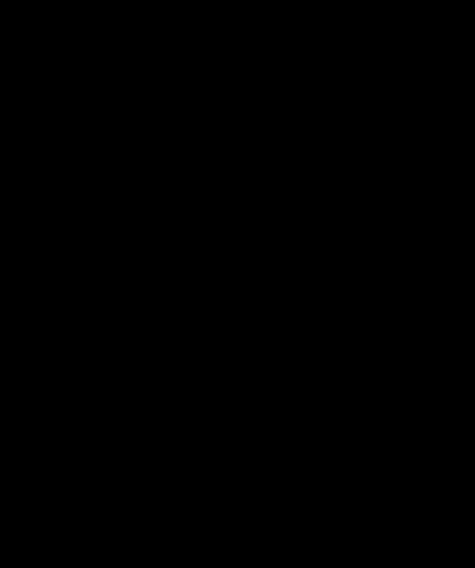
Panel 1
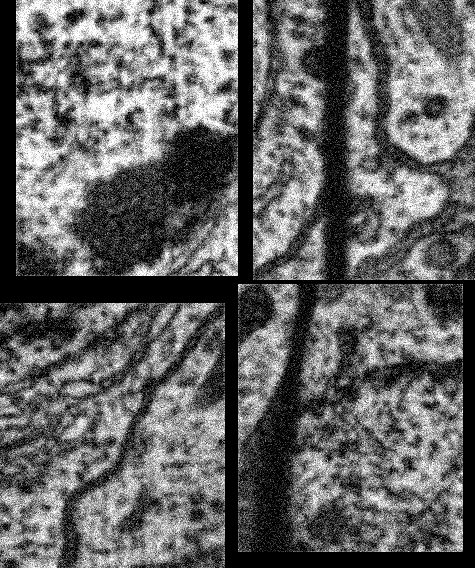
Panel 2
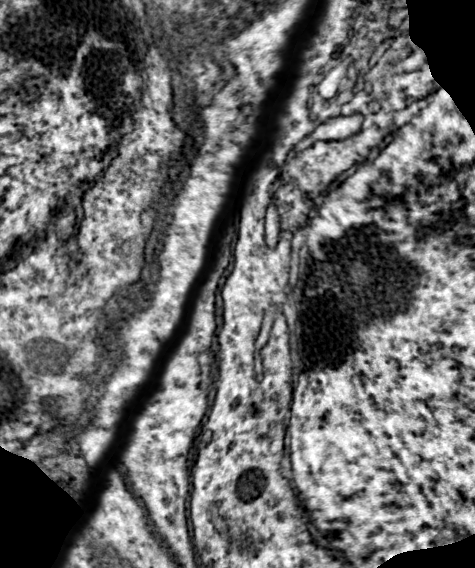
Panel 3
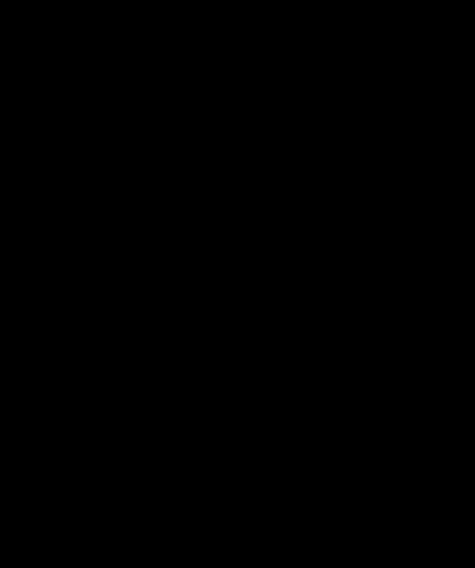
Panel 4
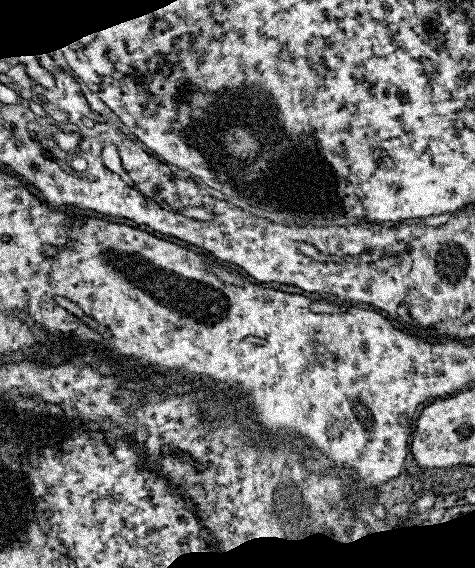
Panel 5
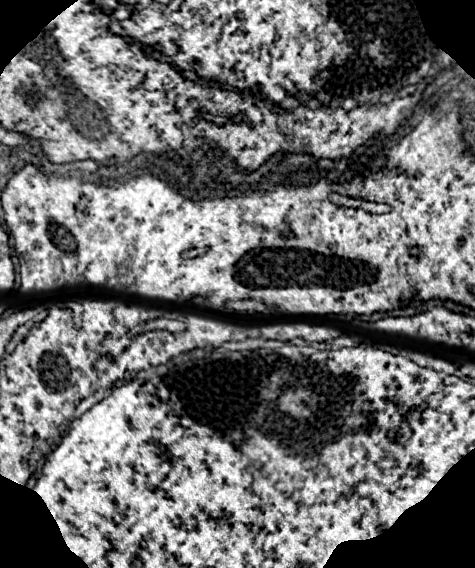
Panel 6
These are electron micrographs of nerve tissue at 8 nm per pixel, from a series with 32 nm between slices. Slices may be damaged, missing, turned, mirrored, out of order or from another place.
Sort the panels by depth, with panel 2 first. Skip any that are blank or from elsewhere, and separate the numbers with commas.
2, 3, 5, 6

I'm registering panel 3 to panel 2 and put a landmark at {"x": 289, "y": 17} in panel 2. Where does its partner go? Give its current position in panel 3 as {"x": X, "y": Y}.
{"x": 288, "y": 514}

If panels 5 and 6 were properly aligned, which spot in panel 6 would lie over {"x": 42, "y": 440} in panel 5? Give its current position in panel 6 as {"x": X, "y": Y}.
{"x": 347, "y": 70}

